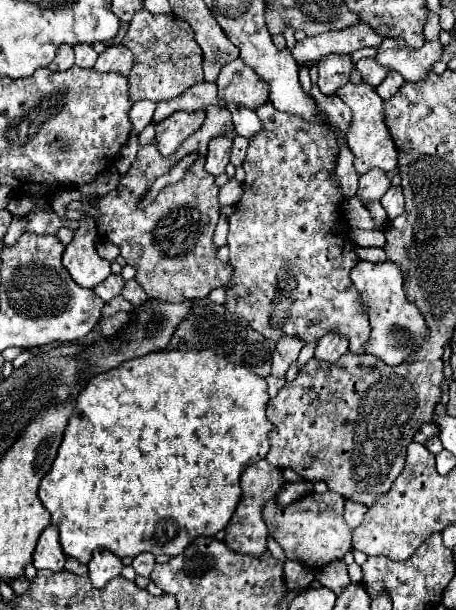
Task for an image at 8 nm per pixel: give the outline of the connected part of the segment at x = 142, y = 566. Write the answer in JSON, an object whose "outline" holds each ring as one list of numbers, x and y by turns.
{"outline":[[140,554,140,556,136,556,132,560,132,566,134,566,138,576,146,576,148,578,152,568,154,568,154,556,152,554]]}

